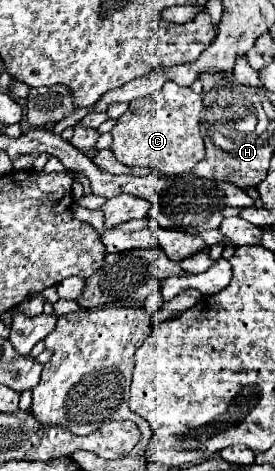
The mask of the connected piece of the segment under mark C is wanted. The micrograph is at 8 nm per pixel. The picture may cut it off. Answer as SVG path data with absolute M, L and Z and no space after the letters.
M166 82L158 92L130 102L124 116L112 128L112 146L116 160L126 166L150 166L164 174L190 172L204 158L204 142L200 136L202 96L190 88Z

